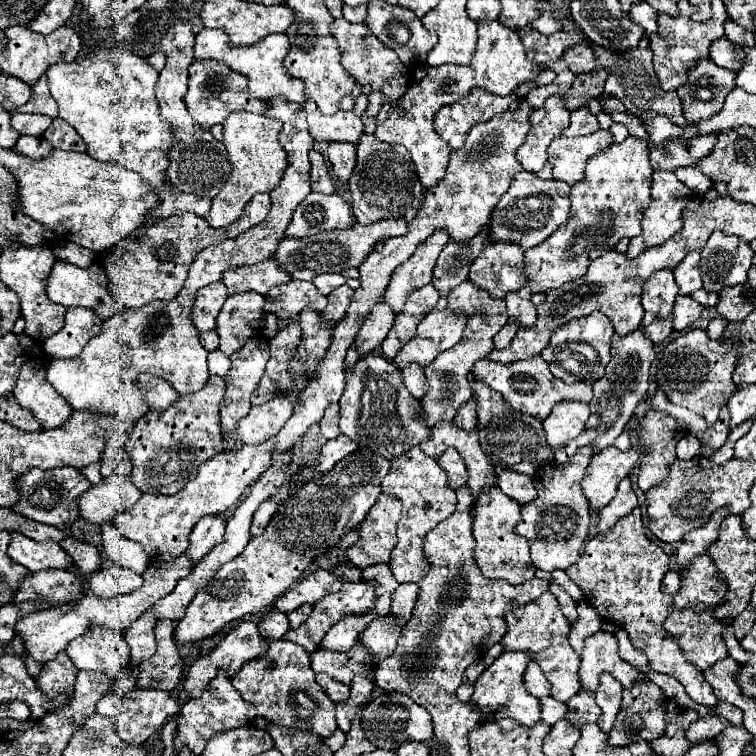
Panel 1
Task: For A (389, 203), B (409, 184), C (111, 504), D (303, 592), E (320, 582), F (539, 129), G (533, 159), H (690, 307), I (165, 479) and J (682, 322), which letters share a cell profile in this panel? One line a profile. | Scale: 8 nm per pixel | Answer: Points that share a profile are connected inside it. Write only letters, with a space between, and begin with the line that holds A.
A B
C
D E
F G
H J
I

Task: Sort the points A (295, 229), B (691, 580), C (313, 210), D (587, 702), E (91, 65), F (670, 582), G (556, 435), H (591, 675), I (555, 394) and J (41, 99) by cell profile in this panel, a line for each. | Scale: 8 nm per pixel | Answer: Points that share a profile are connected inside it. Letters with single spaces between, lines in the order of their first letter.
A C
B
D
E
F
G
H
I
J

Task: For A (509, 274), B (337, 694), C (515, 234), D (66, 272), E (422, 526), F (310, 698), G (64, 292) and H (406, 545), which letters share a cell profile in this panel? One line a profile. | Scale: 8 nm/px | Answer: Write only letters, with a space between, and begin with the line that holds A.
A
B
C
D G
E H
F

